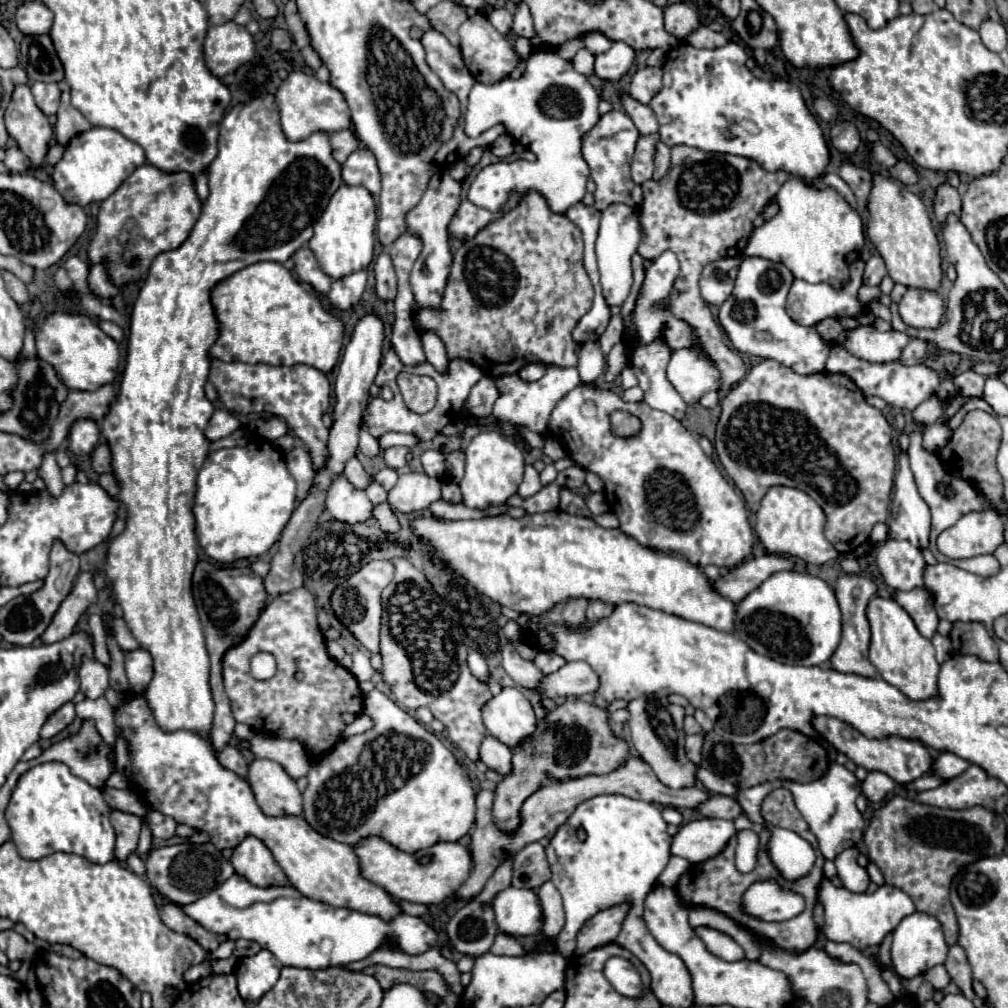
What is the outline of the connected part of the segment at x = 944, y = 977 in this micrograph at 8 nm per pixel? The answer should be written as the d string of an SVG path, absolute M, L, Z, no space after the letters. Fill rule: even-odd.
M935 965L933 969L929 969L929 971L925 973L925 977L927 977L927 981L931 981L933 987L937 987L937 989L943 989L943 987L951 981L943 965Z

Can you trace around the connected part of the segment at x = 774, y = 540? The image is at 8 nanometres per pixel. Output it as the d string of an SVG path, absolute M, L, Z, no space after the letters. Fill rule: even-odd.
M785 485L769 487L765 497L761 499L759 511L755 513L755 533L769 553L797 557L813 565L823 565L831 559L837 559L839 555L835 547L825 539L823 527L825 513L817 505L817 501L813 501L813 497L809 497L805 491Z

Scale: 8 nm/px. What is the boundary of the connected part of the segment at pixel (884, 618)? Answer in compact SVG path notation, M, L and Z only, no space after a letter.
M873 597L867 605L867 619L871 625L871 645L869 645L869 661L877 667L879 675L909 699L921 701L929 699L937 693L937 675L939 663L935 661L935 649L929 639L921 637L913 619L901 605L893 599Z

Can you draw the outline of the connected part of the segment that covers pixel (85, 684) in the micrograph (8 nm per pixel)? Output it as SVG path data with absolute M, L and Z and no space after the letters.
M83 657L83 661L81 661L79 679L81 679L81 691L89 699L97 699L97 697L105 695L105 691L109 687L107 667L101 665L99 661L91 661L87 657Z

